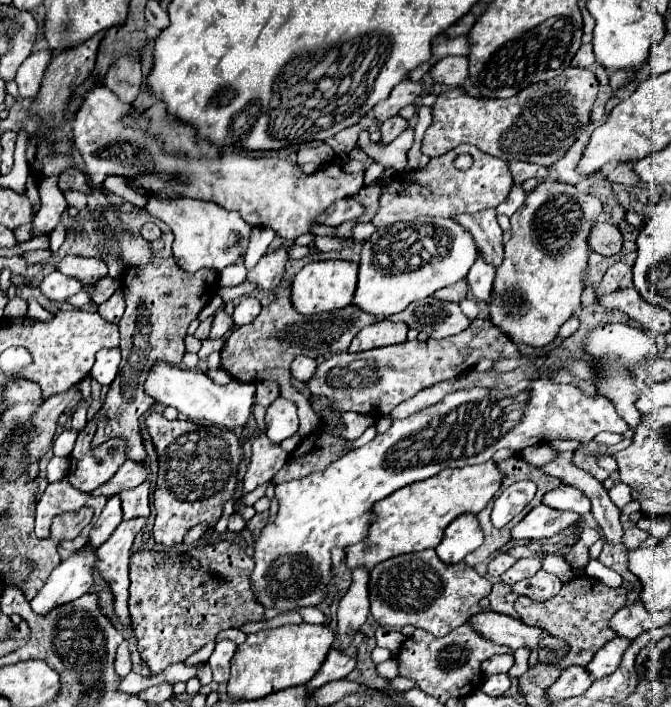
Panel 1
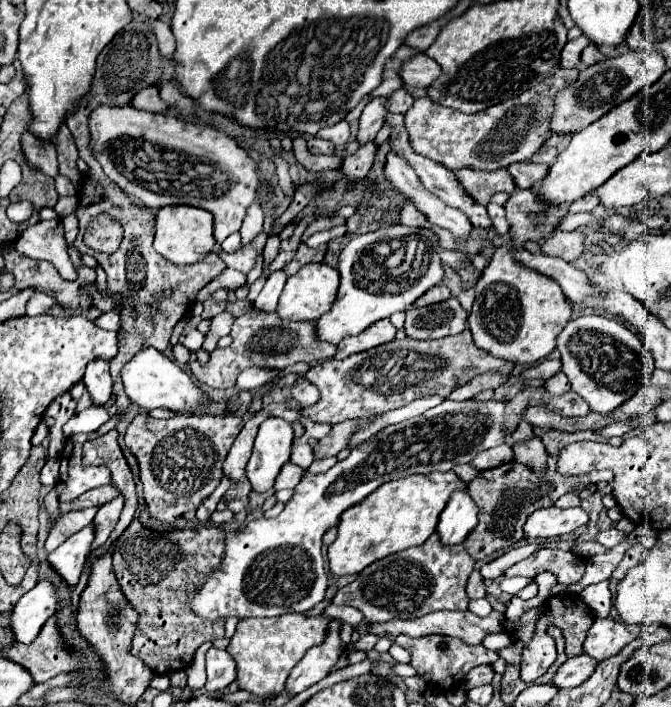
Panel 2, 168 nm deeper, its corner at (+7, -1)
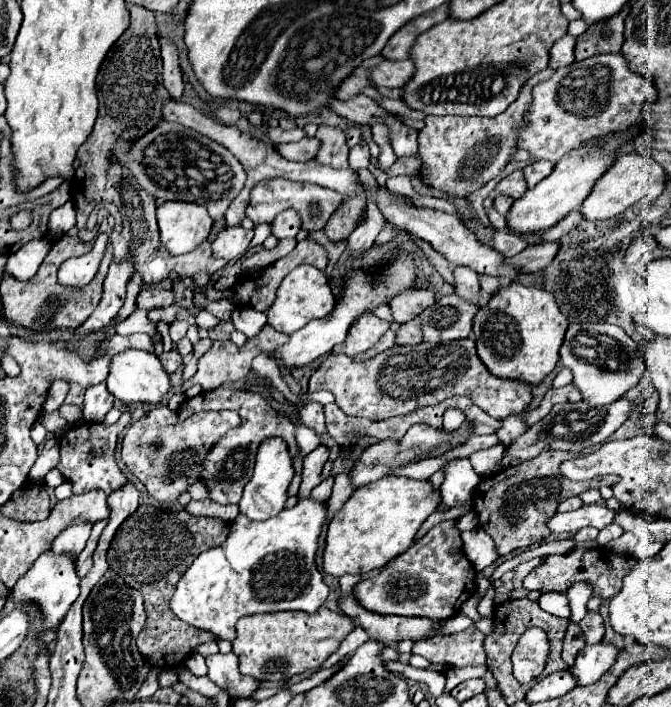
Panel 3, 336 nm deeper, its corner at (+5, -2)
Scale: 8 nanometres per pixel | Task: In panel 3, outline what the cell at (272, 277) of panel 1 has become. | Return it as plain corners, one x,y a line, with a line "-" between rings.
225,227
213,239
213,255
223,257
227,261
235,261
249,247
251,239
253,239
253,231
239,229
239,227

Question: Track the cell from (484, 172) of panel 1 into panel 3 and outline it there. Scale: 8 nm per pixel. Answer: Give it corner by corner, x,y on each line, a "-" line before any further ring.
513,171
513,173
511,173
509,177
505,177
505,179
497,185
497,189
495,189
495,193
503,193
503,195
513,197
513,199
519,199
525,191
527,191
527,181
525,181
523,171

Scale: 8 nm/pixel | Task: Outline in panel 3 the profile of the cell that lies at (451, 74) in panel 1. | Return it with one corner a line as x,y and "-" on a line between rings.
381,61
377,67
371,69
369,81
375,87
403,87
405,81
409,81
409,77
413,75
413,61

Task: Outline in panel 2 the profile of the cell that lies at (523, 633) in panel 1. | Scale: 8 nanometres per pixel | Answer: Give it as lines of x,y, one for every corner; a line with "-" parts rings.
445,610
445,612
433,612
433,614
427,614
425,618
415,618
415,620
397,620
397,622
383,622
381,626
373,626
369,624
369,630
373,634
389,634
389,636
397,636
397,634
407,634
407,636
427,636
427,634
443,634
443,636
455,636
455,638
461,638
463,642
467,644
481,644
485,640
487,634
495,634
495,632
505,632
505,614
503,612
497,612
493,610
489,616
481,618
469,610
465,612
451,612
451,610

